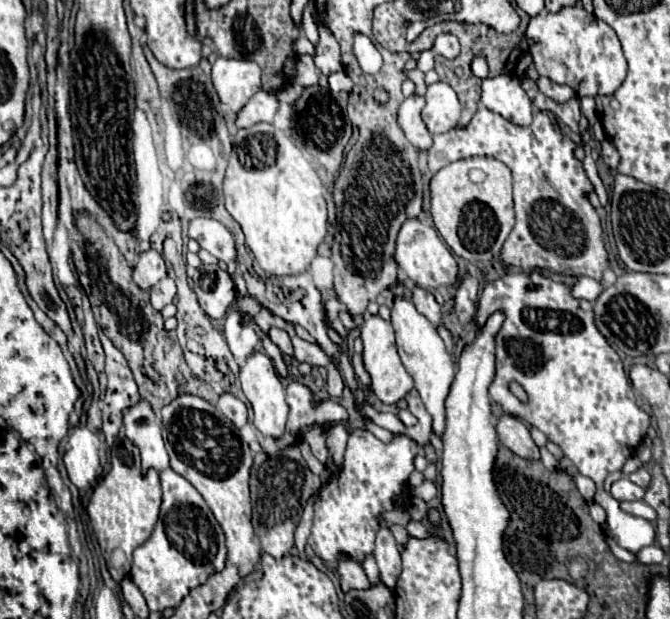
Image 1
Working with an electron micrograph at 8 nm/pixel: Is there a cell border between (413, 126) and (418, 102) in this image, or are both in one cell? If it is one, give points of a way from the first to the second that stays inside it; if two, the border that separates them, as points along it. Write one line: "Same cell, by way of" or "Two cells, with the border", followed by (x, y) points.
Same cell, by way of (408, 115)

